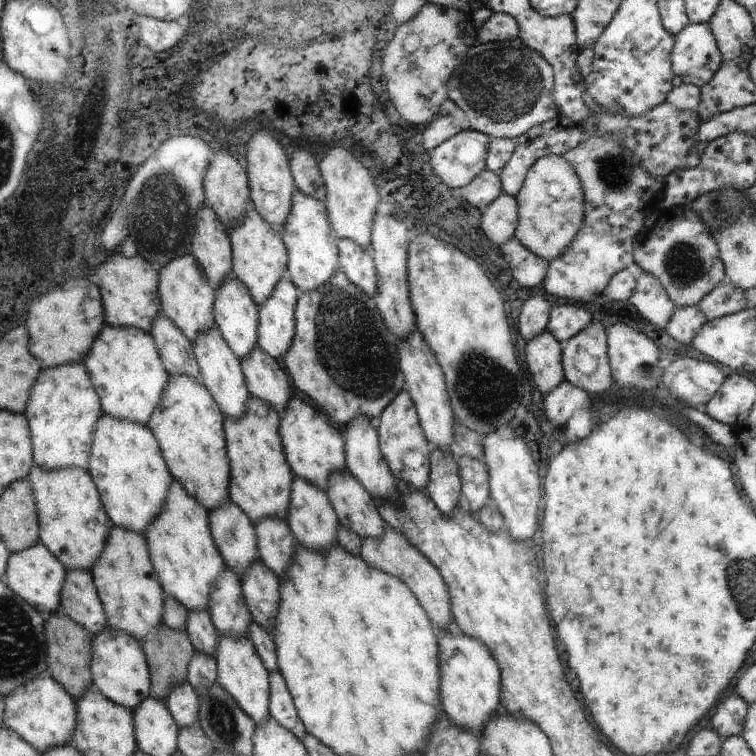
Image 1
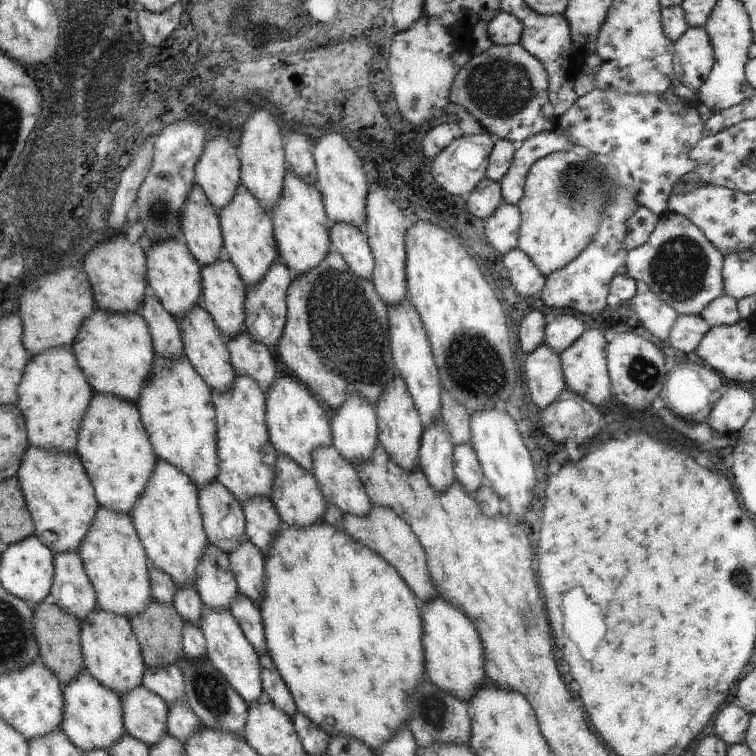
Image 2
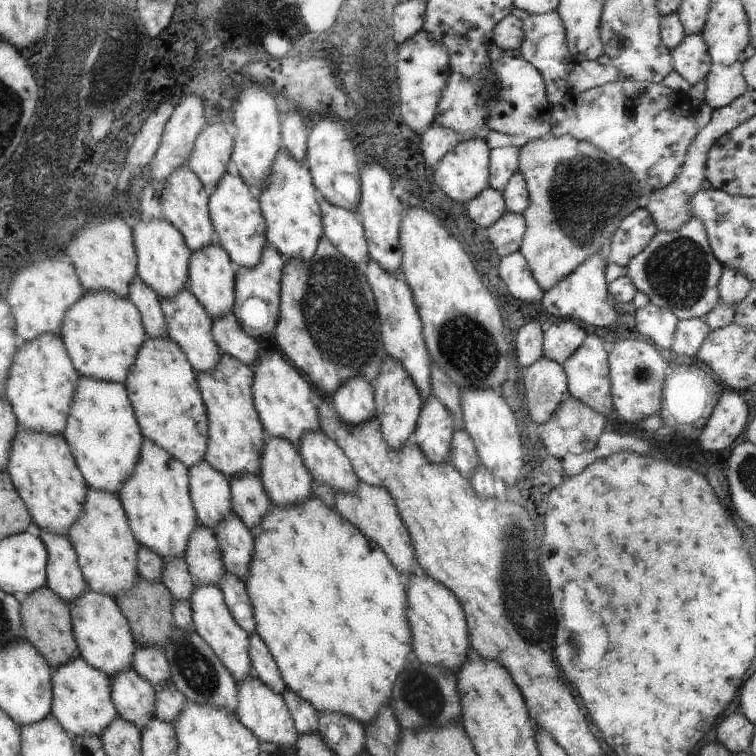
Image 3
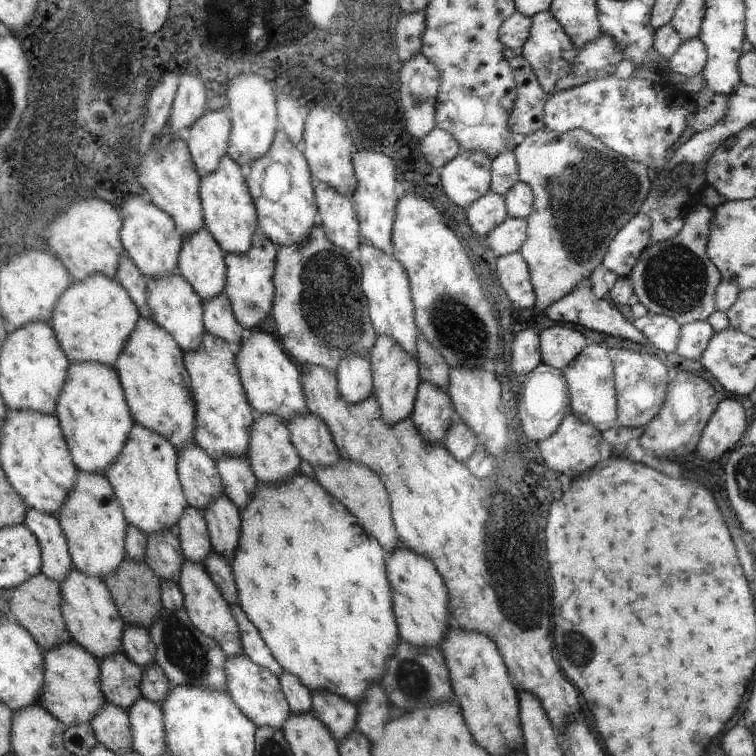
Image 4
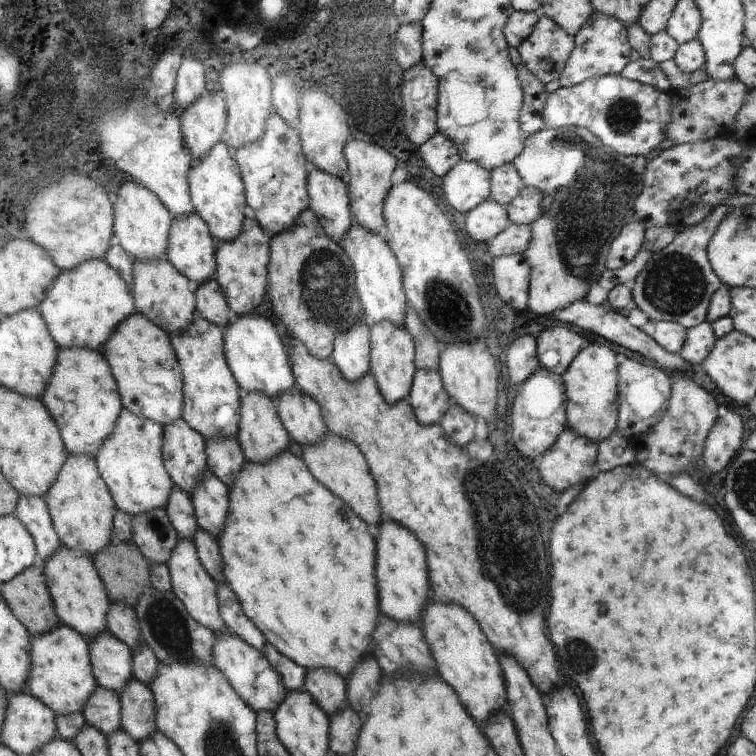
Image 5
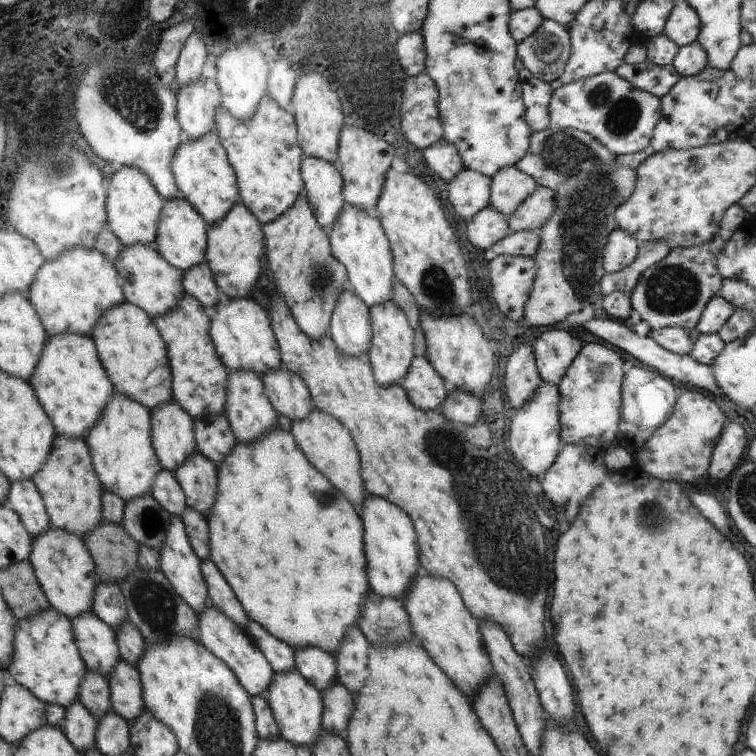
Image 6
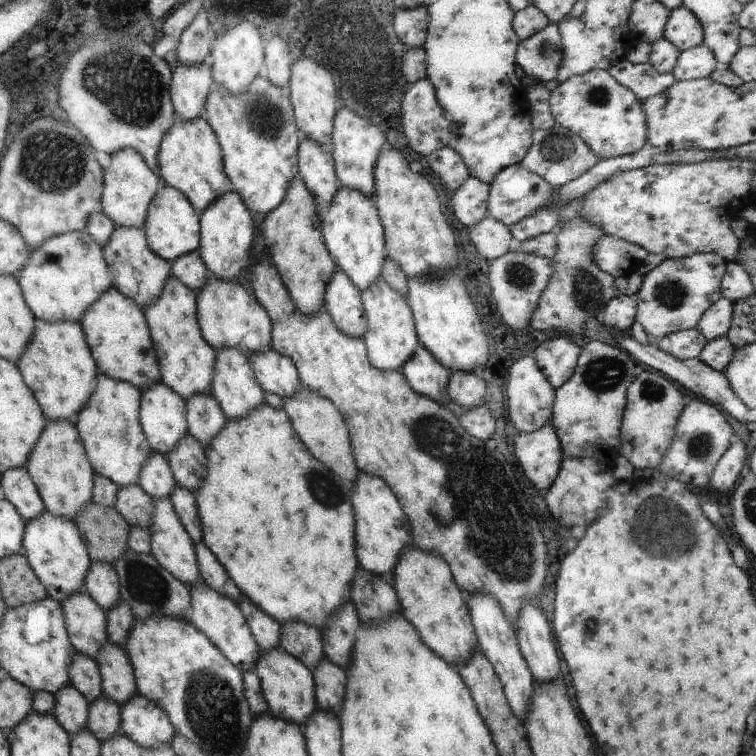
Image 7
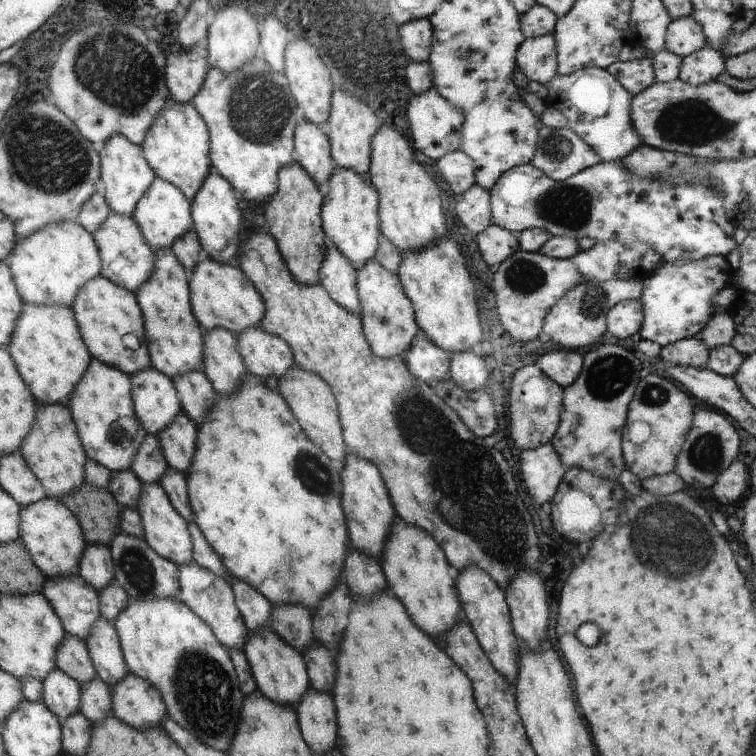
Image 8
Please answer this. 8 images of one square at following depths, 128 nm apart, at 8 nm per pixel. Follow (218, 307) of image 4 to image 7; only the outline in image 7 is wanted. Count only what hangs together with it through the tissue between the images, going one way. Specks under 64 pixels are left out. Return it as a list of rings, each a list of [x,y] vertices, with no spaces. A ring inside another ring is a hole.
[[[197,250],[170,261],[170,270],[173,276],[195,291],[202,290],[206,280],[211,276]]]

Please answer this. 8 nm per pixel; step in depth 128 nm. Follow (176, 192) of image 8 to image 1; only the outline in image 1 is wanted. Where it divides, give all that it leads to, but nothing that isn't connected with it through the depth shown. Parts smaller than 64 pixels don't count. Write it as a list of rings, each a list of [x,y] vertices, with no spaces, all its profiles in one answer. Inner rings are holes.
[[[230,272],[232,277],[226,278],[220,286],[216,287],[214,294],[214,322],[219,328],[222,338],[226,344],[234,351],[239,360],[244,360],[250,356],[258,342],[258,307],[253,300],[248,288],[242,284],[241,280]]]

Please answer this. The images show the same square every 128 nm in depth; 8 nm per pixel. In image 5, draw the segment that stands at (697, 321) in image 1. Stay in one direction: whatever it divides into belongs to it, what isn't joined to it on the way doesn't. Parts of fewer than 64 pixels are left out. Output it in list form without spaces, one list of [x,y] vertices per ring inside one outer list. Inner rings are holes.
[[[702,322],[692,328],[686,329],[684,348],[680,350],[680,356],[690,364],[702,364],[712,348],[714,348],[717,336],[712,330],[711,323]]]

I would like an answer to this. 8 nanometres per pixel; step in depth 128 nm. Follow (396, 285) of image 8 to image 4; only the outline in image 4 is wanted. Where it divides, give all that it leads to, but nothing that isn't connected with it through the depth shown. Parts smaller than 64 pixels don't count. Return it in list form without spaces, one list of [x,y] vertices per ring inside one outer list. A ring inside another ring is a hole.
[[[379,335],[376,338],[376,344],[370,350],[368,359],[373,378],[373,396],[381,406],[380,414],[382,414],[384,424],[394,426],[410,418],[410,414],[414,412],[414,404],[416,404],[416,392],[422,380],[417,361],[410,354],[406,354],[404,348],[400,348],[392,338]]]

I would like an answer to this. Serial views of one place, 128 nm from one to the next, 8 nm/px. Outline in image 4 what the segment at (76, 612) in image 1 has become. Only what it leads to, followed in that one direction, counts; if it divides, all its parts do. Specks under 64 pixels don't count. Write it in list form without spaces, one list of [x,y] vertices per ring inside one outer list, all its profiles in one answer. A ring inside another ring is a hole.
[[[34,508],[26,510],[24,526],[36,537],[42,553],[41,572],[50,580],[60,583],[66,580],[66,574],[72,570],[68,543],[58,519],[50,514],[38,512]]]

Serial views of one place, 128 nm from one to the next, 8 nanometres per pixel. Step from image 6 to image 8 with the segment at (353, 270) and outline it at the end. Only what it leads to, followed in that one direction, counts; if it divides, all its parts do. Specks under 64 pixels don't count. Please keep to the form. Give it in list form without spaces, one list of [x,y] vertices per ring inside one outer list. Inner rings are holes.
[[[335,168],[323,191],[322,228],[328,239],[350,260],[356,271],[361,270],[368,260],[376,256],[381,234],[378,204],[379,196],[368,176],[358,176],[356,172],[344,168]]]

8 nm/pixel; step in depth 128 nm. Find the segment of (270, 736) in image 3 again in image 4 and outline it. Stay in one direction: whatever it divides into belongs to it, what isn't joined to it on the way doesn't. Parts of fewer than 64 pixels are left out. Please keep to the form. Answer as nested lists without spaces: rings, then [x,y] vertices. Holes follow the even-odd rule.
[[[246,654],[240,656],[225,656],[224,672],[226,672],[226,688],[232,698],[232,702],[240,708],[240,712],[254,722],[256,728],[266,726],[270,730],[280,730],[284,728],[284,722],[290,716],[290,706],[282,692],[279,677],[274,676],[270,670],[264,666],[254,664]]]

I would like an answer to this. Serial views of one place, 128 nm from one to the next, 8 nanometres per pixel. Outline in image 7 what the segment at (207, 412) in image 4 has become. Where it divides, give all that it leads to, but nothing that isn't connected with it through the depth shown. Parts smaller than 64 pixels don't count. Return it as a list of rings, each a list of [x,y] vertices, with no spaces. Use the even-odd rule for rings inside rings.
[[[171,275],[168,276],[159,298],[143,309],[158,357],[161,382],[185,401],[194,394],[210,394],[210,382],[216,362],[214,349],[204,340],[198,324],[196,294],[197,291],[192,291],[180,279]]]

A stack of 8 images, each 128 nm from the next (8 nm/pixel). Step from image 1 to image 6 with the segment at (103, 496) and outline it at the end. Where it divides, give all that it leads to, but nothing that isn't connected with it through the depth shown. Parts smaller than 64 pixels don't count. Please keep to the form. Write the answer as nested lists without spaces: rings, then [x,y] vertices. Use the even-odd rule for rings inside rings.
[[[76,332],[48,336],[32,378],[28,380],[57,434],[83,440],[108,406],[114,385],[100,364],[94,341]]]

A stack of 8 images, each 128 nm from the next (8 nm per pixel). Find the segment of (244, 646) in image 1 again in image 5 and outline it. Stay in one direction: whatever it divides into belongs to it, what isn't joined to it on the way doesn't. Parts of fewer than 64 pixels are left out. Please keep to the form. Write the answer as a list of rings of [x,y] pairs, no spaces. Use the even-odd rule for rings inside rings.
[[[178,538],[176,546],[172,550],[172,556],[170,556],[167,562],[167,567],[170,571],[172,592],[182,601],[190,616],[209,631],[227,632],[228,628],[224,624],[224,620],[220,618],[220,612],[218,612],[218,599],[216,598],[217,582],[212,580],[212,577],[203,567],[193,542],[184,540],[184,538]]]

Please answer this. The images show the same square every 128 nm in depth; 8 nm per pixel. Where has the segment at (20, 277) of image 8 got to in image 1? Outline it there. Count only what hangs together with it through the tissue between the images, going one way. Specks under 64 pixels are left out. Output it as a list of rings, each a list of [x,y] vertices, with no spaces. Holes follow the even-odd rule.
[[[104,322],[98,336],[92,340],[83,365],[105,414],[110,414],[116,420],[148,426],[148,420],[158,408],[168,382],[168,373],[162,366],[155,340],[150,333],[146,334],[132,326],[112,326]]]

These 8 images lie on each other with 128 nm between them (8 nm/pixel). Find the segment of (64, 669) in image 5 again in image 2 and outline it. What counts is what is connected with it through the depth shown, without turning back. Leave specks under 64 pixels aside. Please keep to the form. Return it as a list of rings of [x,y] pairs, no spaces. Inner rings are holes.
[[[85,669],[80,670],[80,674],[70,684],[62,685],[62,696],[64,697],[62,710],[64,710],[64,714],[62,714],[60,730],[76,748],[80,748],[83,752],[96,749],[108,751],[108,748],[112,748],[116,742],[120,741],[126,730],[122,703],[116,692],[102,686]]]

